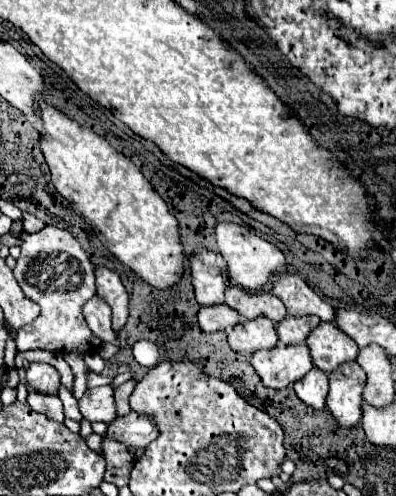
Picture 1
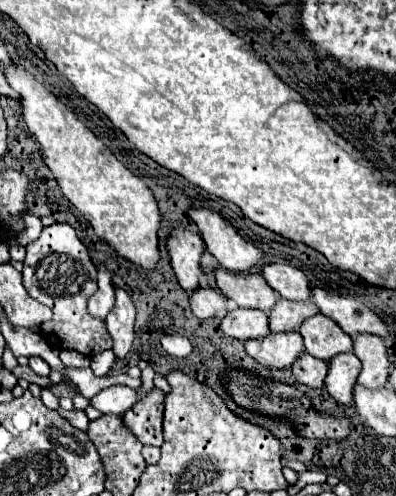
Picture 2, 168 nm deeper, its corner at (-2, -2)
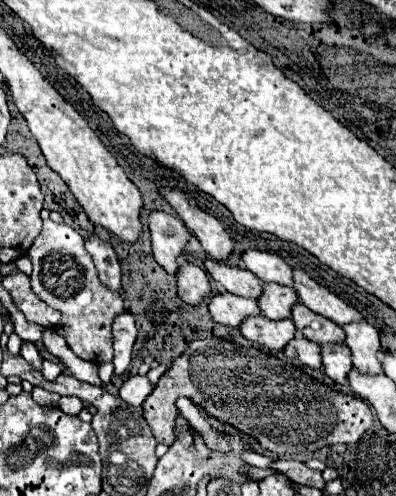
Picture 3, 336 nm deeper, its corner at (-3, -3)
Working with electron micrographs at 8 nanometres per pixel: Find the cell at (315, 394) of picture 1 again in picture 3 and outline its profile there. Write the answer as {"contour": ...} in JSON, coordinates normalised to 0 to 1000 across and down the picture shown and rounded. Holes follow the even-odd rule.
{"contour":[[[750,675],[725,692],[715,704],[725,720],[760,728],[765,736],[780,736],[790,744],[811,744],[811,700],[801,692],[785,692],[780,683],[765,683],[765,675]]]}

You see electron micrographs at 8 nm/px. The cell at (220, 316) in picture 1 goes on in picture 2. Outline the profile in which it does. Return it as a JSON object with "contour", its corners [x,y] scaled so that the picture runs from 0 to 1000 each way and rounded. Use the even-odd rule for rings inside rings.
{"contour":[[[530,577],[500,581],[500,585],[480,597],[480,617],[485,617],[485,629],[490,629],[505,645],[561,641],[566,633],[576,633],[576,605],[571,605],[571,597],[556,593],[551,585],[530,581]]]}

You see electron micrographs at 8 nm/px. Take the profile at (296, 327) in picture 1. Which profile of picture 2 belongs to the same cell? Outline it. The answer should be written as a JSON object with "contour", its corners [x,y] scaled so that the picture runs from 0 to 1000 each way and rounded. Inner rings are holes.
{"contour":[[[707,605],[692,625],[682,625],[682,665],[687,669],[747,669],[758,653],[803,633],[793,609],[722,609]]]}

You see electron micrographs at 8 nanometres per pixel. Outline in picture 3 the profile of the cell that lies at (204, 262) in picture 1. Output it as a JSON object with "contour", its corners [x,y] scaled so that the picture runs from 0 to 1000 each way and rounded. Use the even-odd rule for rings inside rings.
{"contour":[[[381,425],[371,446],[376,446],[376,466],[381,466],[381,510],[391,526],[427,554],[442,554],[452,538],[452,518],[482,470],[472,466],[457,442],[407,429],[407,425]]]}

